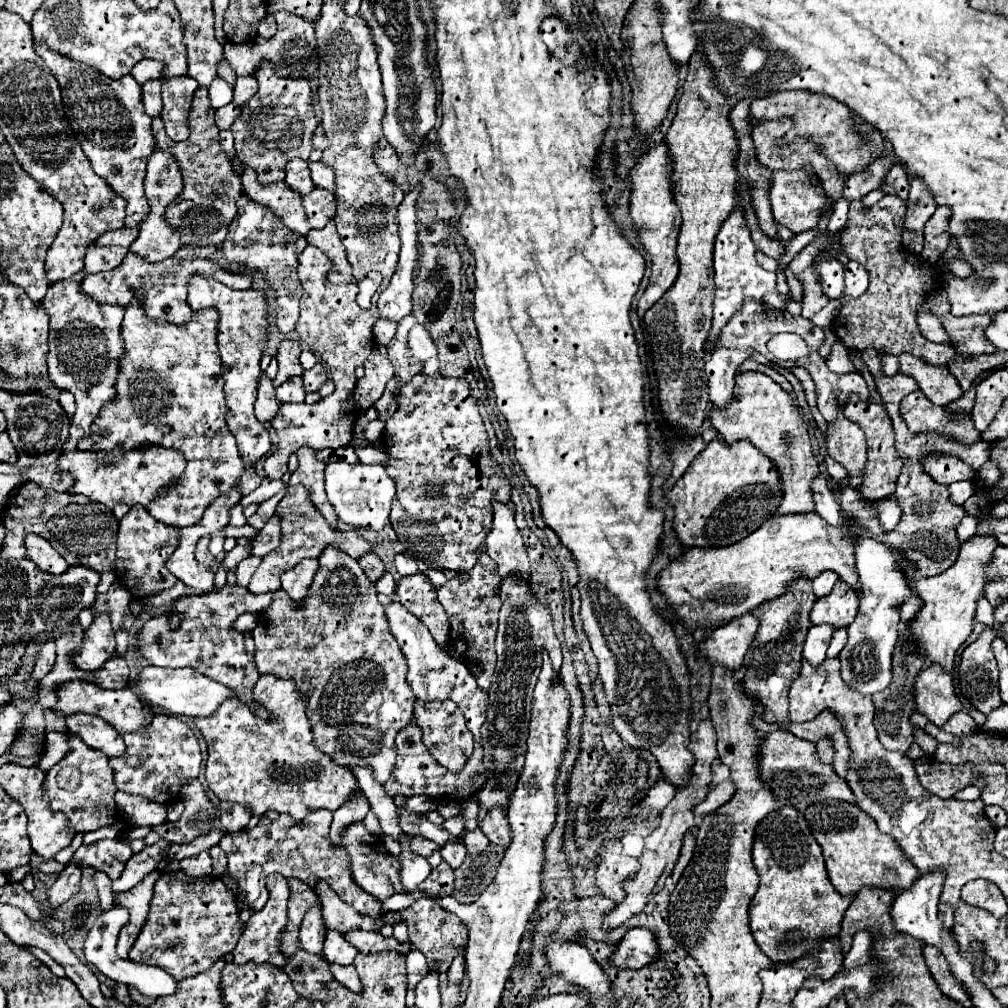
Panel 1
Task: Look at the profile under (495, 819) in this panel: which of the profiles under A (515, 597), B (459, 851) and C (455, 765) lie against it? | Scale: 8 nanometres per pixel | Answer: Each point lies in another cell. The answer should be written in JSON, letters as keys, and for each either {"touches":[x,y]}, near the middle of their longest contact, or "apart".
{"A":{"touches":[494,807]},"B":"apart","C":"apart"}

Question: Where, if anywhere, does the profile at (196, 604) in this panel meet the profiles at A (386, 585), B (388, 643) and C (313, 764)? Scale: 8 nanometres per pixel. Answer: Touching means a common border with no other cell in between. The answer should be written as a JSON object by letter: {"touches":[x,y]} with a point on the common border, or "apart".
{"A":"apart","B":{"touches":[269,605]},"C":{"touches":[252,694]}}

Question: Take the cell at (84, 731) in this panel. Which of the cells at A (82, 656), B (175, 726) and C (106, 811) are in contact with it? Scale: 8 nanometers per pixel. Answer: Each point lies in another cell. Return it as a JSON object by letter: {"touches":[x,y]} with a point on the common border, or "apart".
{"A":"apart","B":{"touches":[125,748]},"C":{"touches":[87,744]}}

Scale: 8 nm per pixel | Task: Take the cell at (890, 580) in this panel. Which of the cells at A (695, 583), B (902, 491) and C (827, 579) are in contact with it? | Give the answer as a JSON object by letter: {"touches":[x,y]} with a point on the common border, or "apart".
{"A":{"touches":[854,559]},"B":{"touches":[902,552]},"C":"apart"}

